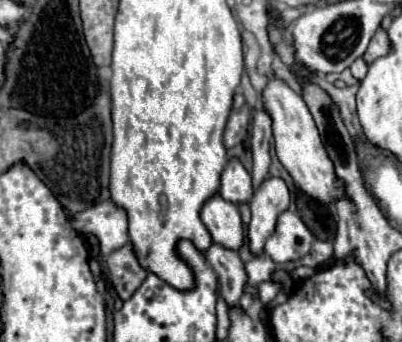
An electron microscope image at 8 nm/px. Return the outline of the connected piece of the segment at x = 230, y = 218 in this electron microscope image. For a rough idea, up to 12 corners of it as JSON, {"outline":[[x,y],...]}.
{"outline":[[219,193],[201,219],[217,245],[245,245],[239,207]]}

